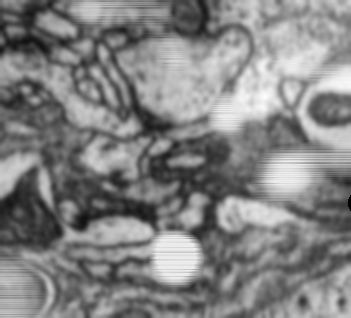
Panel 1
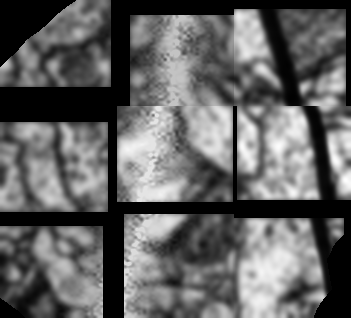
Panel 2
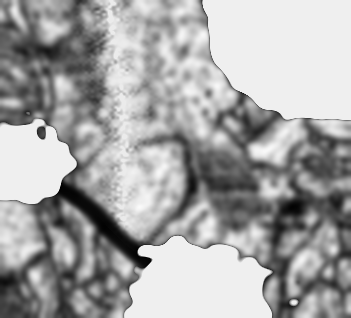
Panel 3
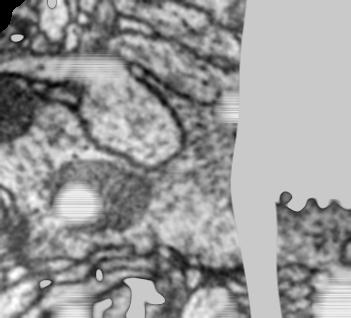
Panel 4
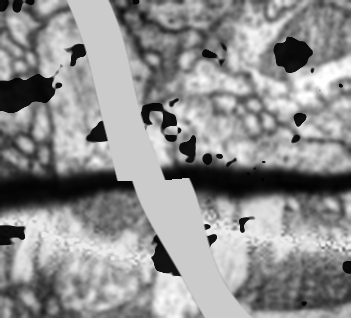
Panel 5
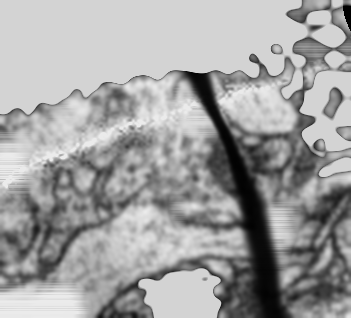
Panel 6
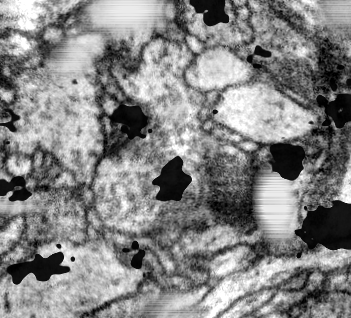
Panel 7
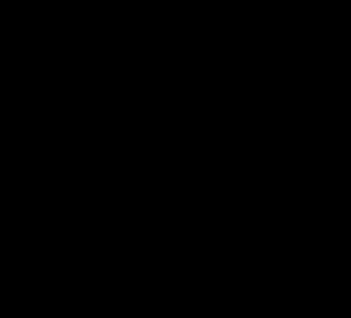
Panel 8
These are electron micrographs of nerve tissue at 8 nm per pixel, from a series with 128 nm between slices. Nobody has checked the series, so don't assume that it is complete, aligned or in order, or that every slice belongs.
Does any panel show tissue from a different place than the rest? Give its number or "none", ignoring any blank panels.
1

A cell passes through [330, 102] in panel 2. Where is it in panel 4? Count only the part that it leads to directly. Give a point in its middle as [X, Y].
[197, 32]

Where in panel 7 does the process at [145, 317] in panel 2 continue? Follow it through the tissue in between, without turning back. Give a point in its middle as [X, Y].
[256, 111]

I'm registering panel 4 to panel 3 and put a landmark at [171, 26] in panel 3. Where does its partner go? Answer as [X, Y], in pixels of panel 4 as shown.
[305, 234]

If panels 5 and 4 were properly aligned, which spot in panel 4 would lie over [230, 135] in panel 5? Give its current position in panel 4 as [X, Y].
[219, 131]

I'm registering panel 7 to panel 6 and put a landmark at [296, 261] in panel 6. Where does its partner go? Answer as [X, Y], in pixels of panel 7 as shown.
[312, 261]

